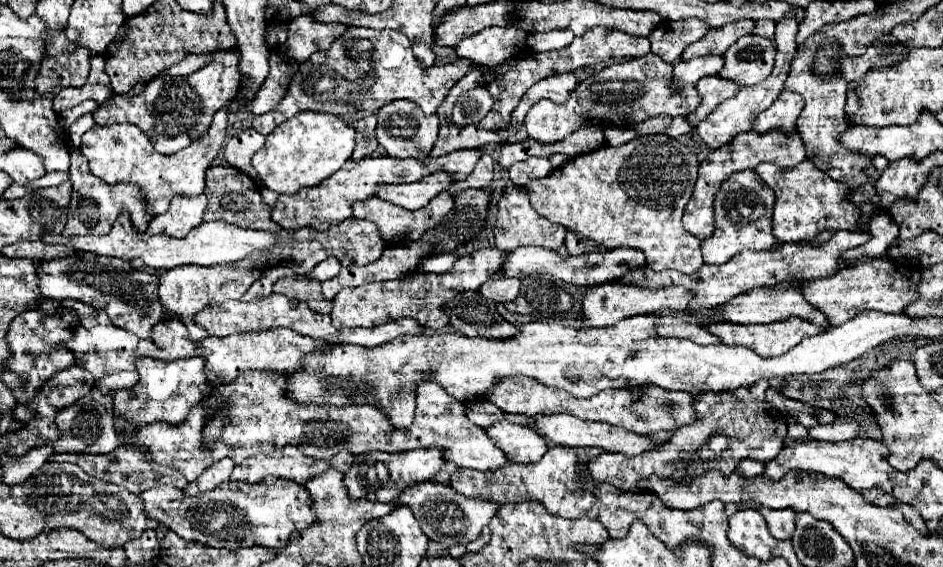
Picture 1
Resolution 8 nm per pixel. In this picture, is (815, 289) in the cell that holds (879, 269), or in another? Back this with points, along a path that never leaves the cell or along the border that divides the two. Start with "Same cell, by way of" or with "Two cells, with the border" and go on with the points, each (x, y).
Same cell, by way of (881, 277)

